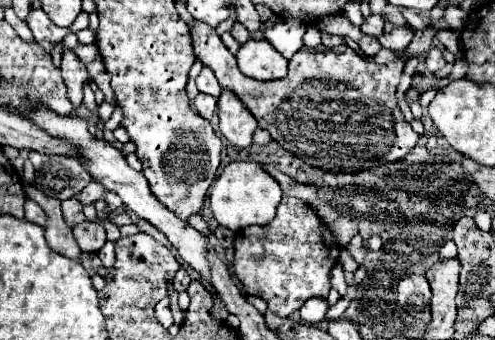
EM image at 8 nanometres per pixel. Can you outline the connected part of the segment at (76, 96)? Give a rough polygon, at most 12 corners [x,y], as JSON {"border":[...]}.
{"border":[[64,51],[60,69],[68,87],[72,111],[82,105],[82,87],[88,83],[84,63]]}

